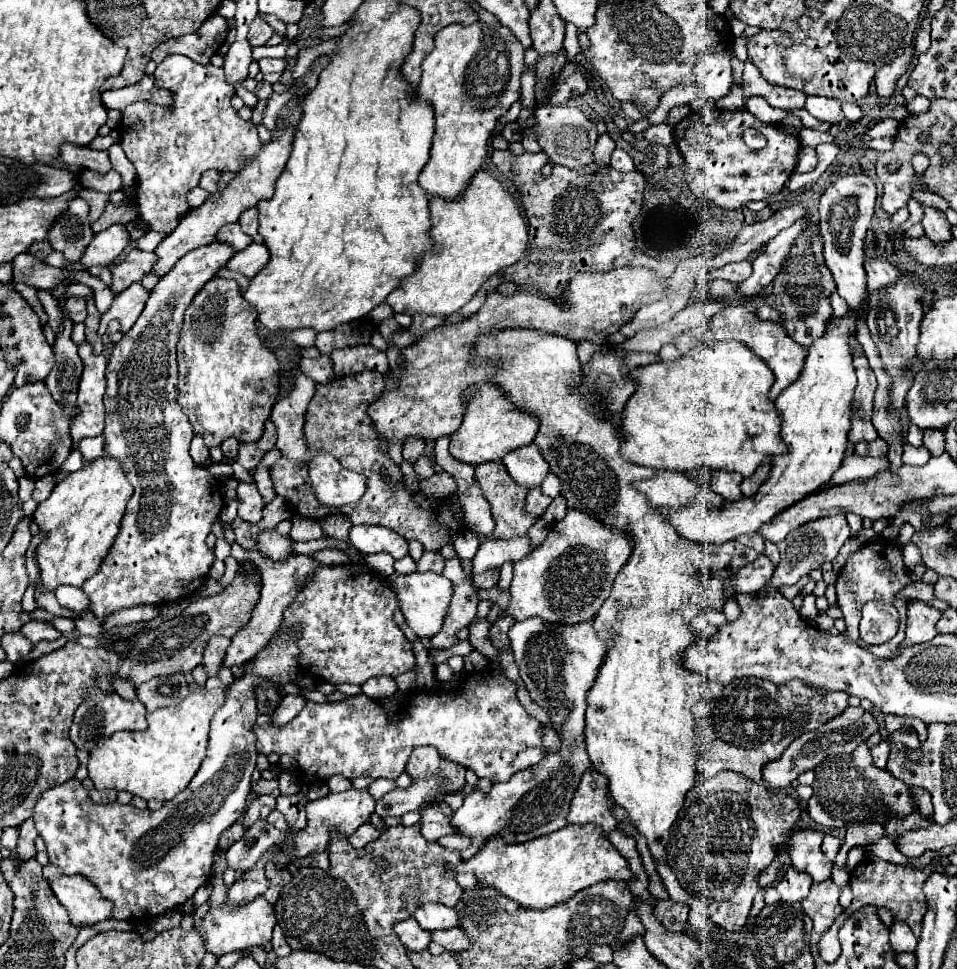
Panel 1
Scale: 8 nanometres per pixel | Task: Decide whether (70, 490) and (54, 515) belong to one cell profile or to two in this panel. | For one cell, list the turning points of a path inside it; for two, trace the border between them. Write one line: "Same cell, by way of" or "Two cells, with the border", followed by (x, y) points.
Same cell, by way of (65, 507)

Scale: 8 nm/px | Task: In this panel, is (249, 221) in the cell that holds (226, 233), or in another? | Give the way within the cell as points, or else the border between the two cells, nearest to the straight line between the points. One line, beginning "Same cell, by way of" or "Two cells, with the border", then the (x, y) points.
Two cells, with the border (238, 221), (240, 223), (240, 226), (242, 227), (242, 230), (246, 234), (248, 234), (248, 236), (252, 237), (253, 243)

